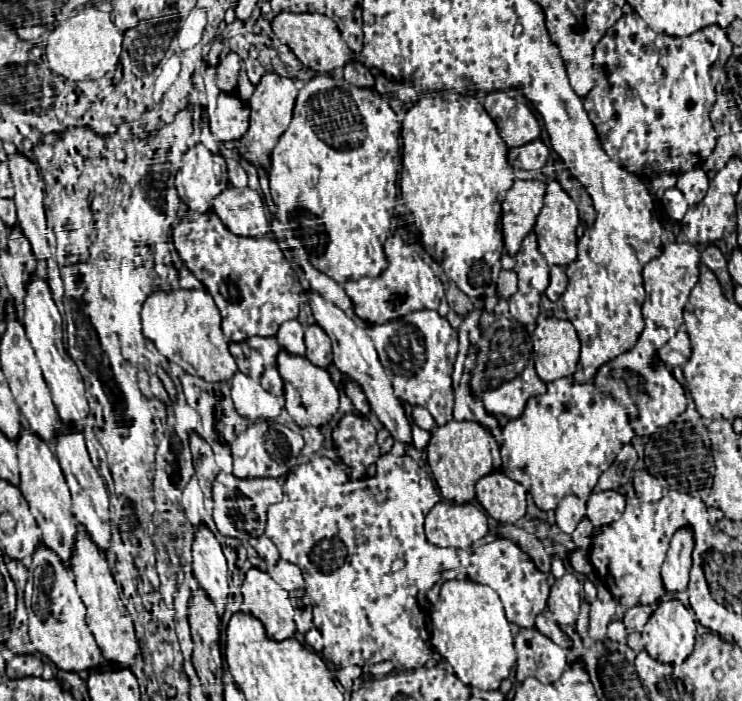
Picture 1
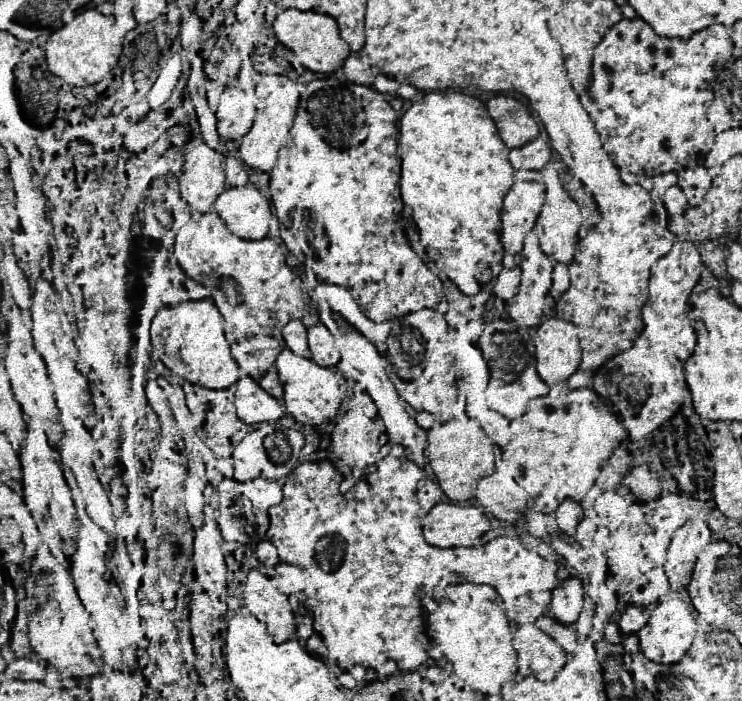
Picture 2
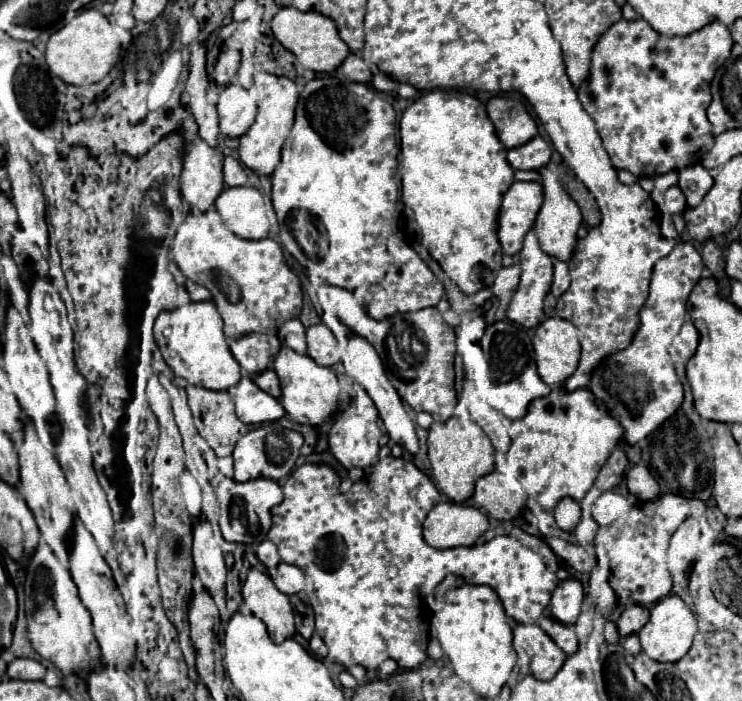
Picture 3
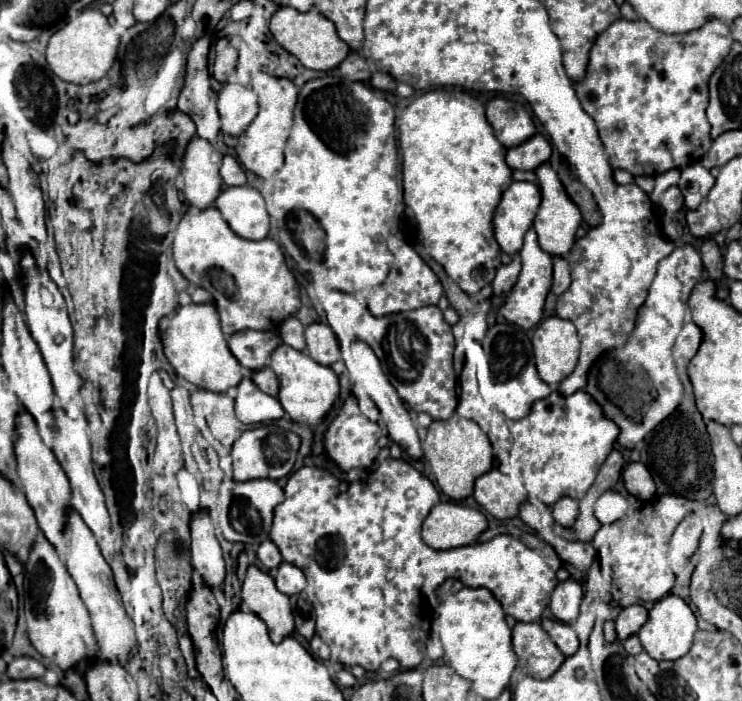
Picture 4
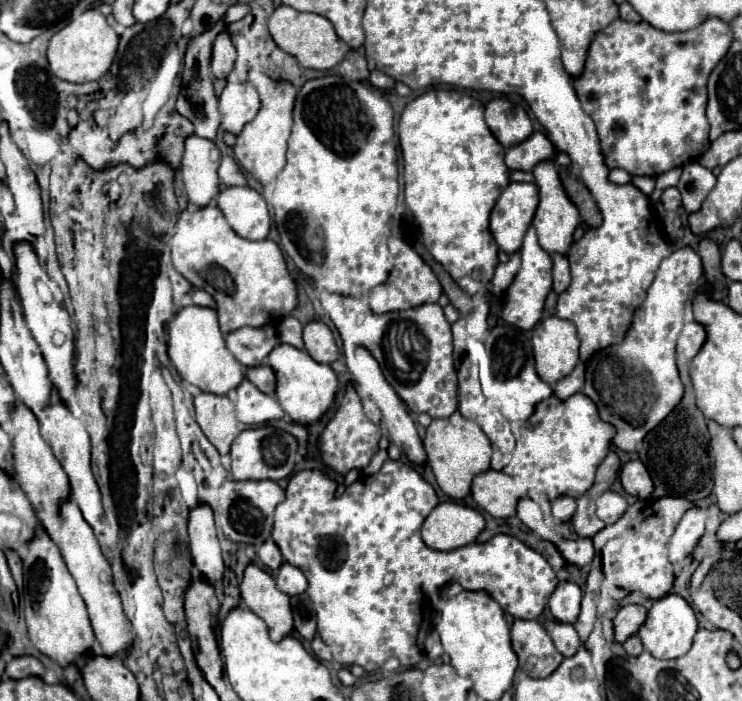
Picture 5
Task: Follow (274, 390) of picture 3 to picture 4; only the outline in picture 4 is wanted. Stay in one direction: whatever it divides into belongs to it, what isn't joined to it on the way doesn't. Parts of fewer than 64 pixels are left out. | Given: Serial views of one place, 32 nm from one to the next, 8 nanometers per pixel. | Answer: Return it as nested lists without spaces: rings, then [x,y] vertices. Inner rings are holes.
[[[264,366],[260,368],[260,372],[248,372],[252,384],[256,384],[256,388],[260,388],[264,394],[270,394],[270,396],[276,396],[278,392],[278,384],[276,384],[276,374],[272,372],[270,366]]]

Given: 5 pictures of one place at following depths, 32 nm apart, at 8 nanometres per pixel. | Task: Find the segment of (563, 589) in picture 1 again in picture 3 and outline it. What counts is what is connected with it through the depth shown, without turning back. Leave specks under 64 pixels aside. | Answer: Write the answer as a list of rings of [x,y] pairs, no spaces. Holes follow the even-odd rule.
[[[570,578],[570,580],[558,582],[556,590],[552,592],[552,600],[550,600],[552,614],[560,622],[574,622],[580,614],[582,598],[584,598],[584,588],[578,580]]]

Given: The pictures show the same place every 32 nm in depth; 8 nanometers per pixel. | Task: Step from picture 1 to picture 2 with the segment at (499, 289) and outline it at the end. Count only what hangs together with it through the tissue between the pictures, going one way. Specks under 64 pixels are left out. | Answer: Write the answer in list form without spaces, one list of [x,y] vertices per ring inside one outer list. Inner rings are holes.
[[[518,266],[514,268],[502,268],[500,276],[496,278],[496,288],[494,288],[494,296],[500,300],[510,300],[520,284],[520,270]]]

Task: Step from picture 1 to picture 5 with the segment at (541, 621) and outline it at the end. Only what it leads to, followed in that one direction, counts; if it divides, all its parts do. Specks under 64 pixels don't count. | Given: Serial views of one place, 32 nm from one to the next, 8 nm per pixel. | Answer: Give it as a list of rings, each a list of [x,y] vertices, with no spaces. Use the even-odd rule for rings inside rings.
[[[546,622],[546,630],[552,636],[552,642],[556,646],[556,650],[562,656],[574,656],[582,644],[578,632],[574,630],[572,624],[564,624],[564,622]]]

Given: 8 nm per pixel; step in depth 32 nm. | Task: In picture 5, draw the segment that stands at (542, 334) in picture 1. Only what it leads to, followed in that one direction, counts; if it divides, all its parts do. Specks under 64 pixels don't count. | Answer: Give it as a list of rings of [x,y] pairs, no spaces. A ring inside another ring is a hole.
[[[548,316],[532,332],[532,350],[538,376],[554,384],[580,362],[580,338],[576,326],[564,318]]]

